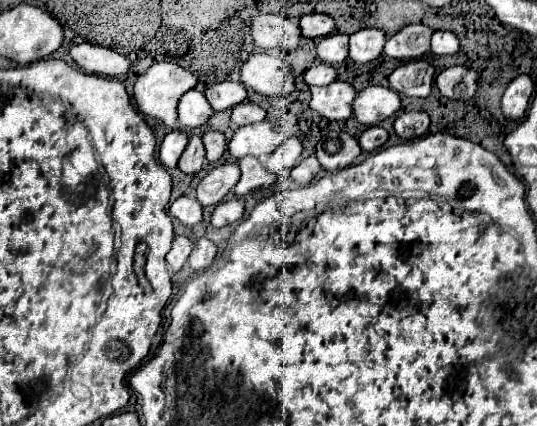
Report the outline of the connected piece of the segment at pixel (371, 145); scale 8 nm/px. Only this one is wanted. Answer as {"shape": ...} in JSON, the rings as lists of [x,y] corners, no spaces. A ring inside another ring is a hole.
{"shape":[[[371,126],[367,128],[361,138],[359,138],[359,144],[363,148],[363,152],[375,152],[379,150],[383,144],[387,142],[387,130],[381,128],[381,126]]]}

